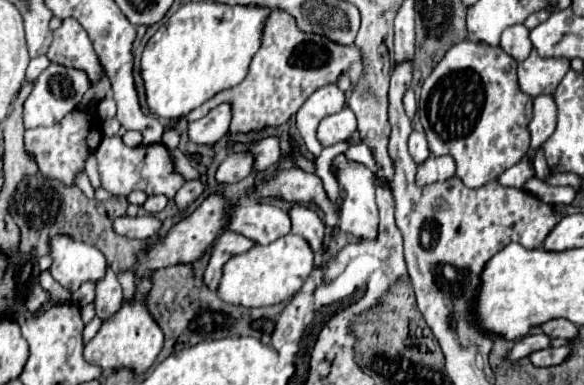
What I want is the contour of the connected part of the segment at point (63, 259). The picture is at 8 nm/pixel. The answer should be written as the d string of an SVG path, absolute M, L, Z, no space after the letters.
M55 235L49 239L49 257L53 259L49 273L65 289L77 291L85 281L97 281L105 275L103 253L69 235Z

